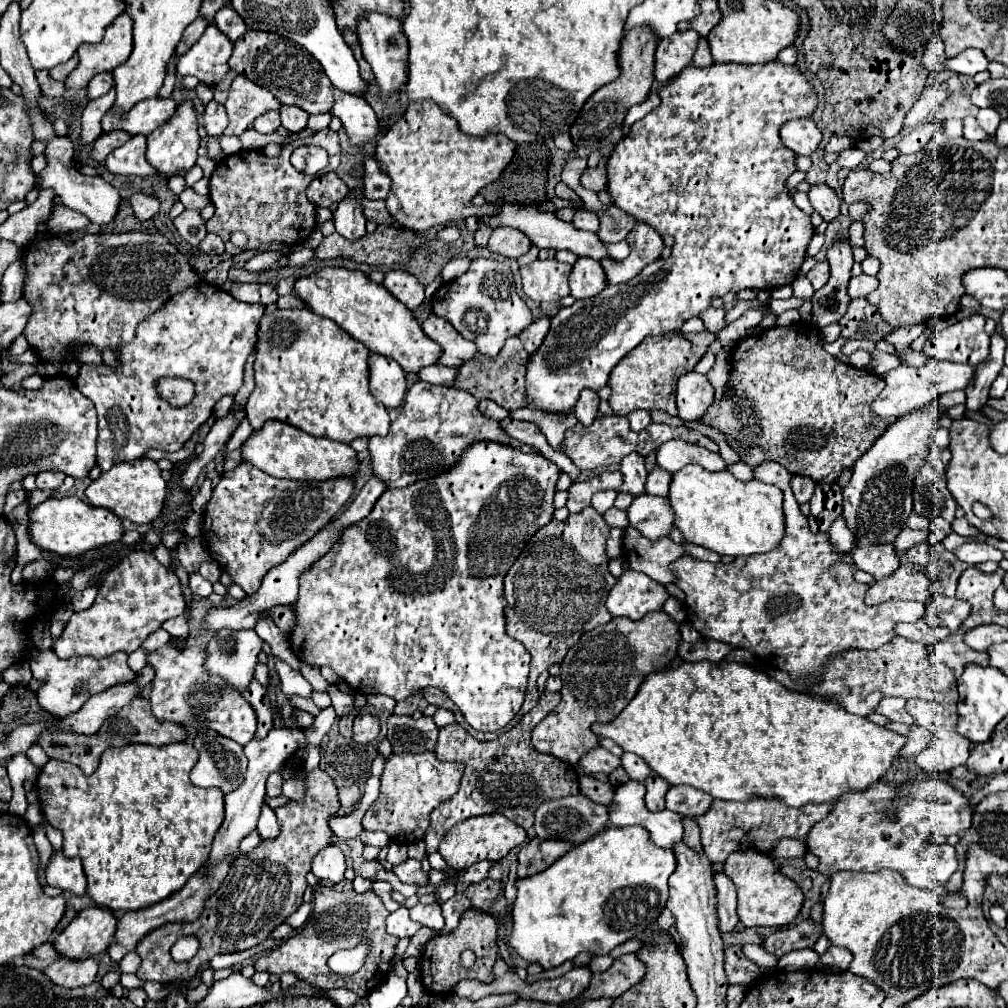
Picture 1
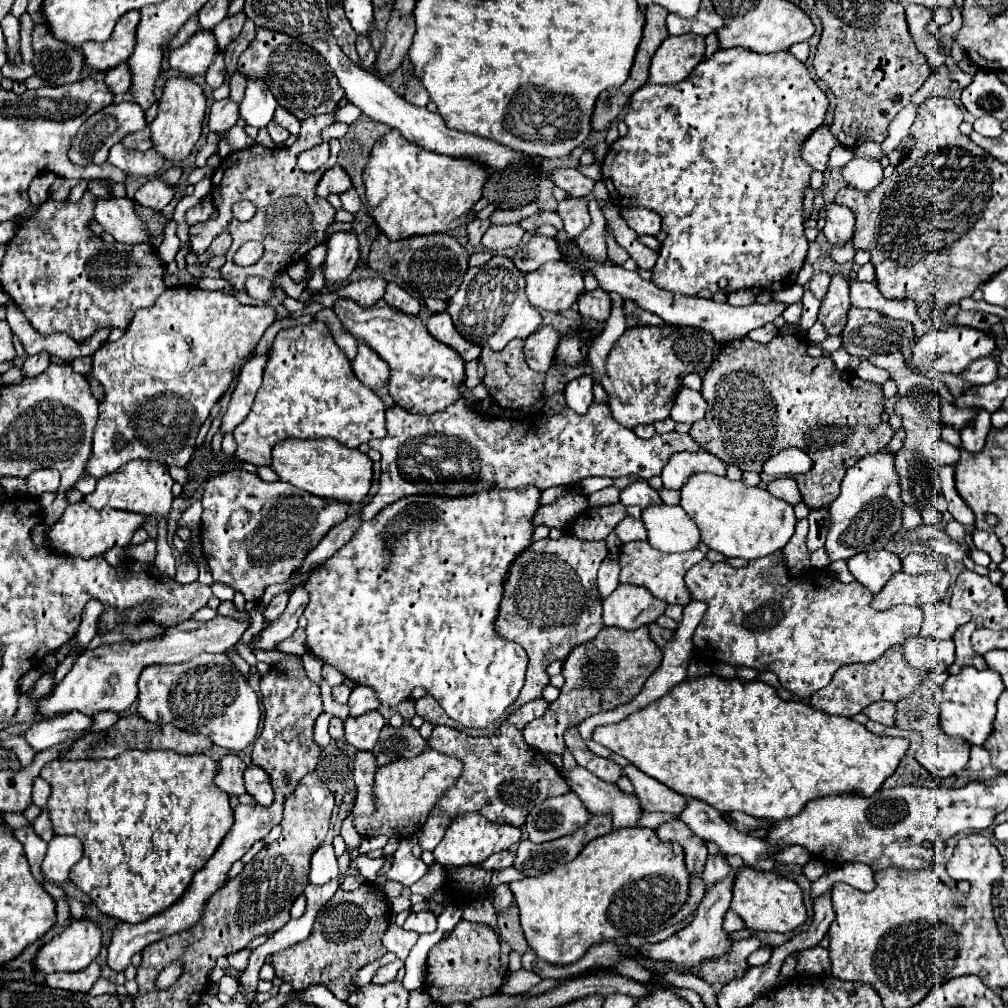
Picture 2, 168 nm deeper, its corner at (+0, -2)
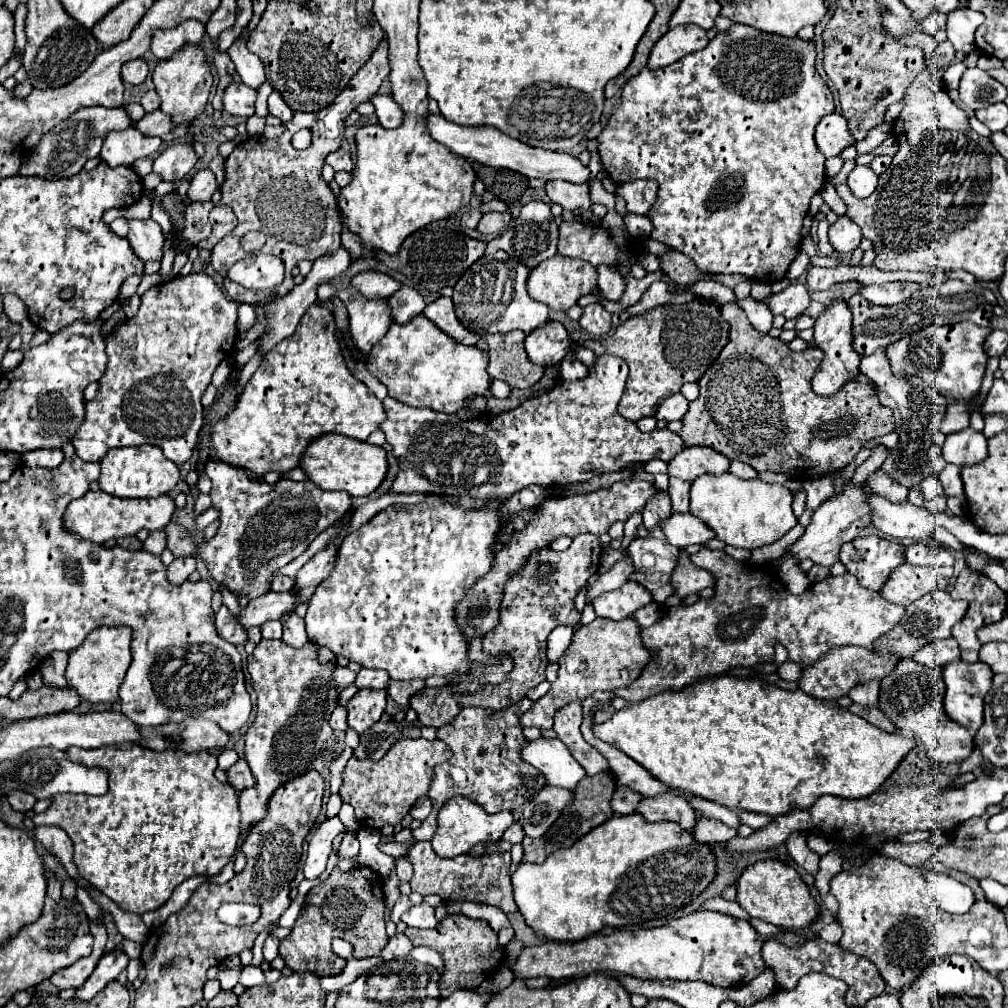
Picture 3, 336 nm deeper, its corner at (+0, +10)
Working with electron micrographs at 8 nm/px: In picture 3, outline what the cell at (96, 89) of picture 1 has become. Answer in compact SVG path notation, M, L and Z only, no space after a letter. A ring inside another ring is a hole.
M132 60L122 66L122 80L130 84L142 84L148 74L148 64L144 60Z

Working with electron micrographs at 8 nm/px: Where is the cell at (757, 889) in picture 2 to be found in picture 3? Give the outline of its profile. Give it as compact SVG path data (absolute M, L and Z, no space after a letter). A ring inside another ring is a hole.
M780 860L750 864L736 882L736 902L754 918L772 922L780 928L806 928L818 916L818 904L798 872Z

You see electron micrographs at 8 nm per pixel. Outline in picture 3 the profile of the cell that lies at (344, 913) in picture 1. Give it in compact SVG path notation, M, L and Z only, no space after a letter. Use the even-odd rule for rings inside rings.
M364 866L352 868L350 872L334 868L324 882L312 888L312 908L308 908L308 914L298 916L290 936L280 942L280 956L286 966L294 972L312 972L318 976L342 972L346 960L332 952L334 938L348 940L354 946L354 958L366 958L370 954L380 956L382 948L388 944L384 926L384 892L380 882L382 878Z

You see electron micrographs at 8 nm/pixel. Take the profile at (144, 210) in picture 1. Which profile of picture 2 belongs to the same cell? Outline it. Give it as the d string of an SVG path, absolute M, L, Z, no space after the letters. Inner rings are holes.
M150 178L144 186L140 186L134 194L134 200L140 206L148 206L154 210L162 210L176 194L176 188L164 182L162 178Z

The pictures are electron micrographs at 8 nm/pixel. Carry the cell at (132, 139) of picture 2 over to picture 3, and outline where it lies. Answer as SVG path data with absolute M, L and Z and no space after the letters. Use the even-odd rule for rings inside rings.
M160 110L144 114L134 126L144 136L158 136L164 142L184 138L188 132L188 124L184 124L184 128L176 128L176 124L172 124L172 120L168 120L168 116L164 116L164 112L160 112Z

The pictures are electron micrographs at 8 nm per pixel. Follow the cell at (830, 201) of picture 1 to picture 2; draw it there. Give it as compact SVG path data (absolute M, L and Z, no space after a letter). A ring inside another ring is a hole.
M828 202L826 204L826 226L822 232L832 246L844 246L854 236L854 222L856 220L848 208L836 202Z

